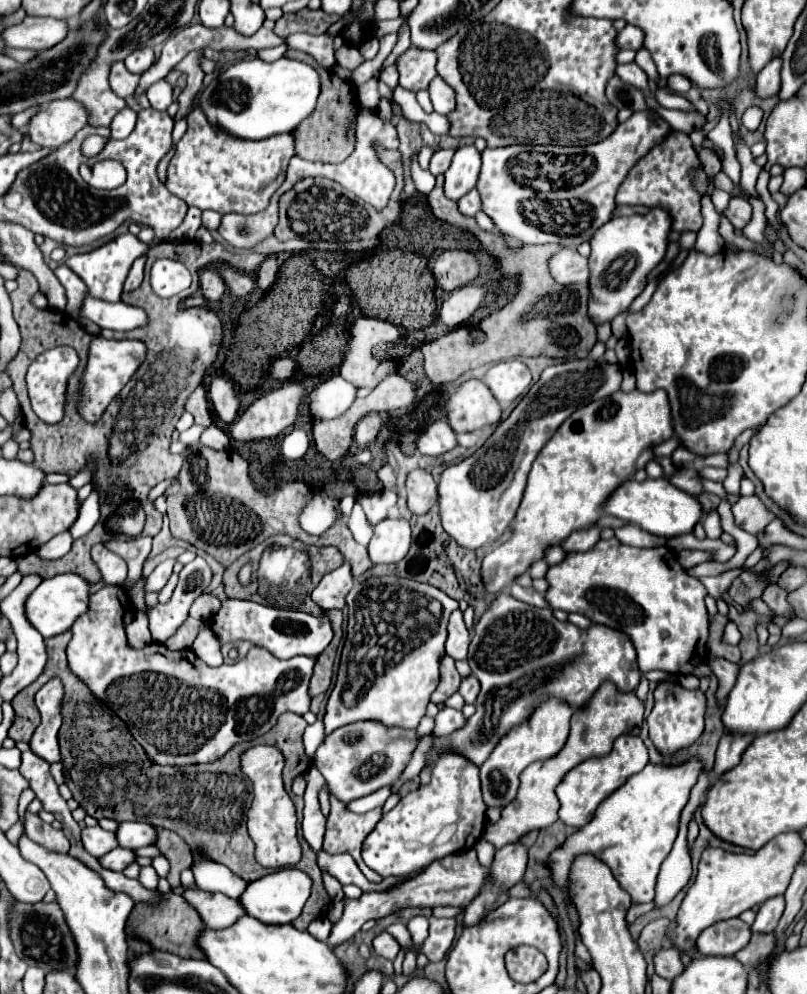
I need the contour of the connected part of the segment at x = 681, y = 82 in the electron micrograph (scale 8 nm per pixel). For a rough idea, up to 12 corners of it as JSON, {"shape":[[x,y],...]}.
{"shape":[[671,75],[667,87],[673,93],[687,93],[691,81],[683,75]]}

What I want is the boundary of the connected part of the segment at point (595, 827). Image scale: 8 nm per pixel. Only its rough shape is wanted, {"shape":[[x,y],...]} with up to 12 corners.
{"shape":[[647,765],[547,857],[579,935],[571,865],[603,861],[651,903],[701,765]]}

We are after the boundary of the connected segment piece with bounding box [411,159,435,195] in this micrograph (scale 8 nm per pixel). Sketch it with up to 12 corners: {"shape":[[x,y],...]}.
{"shape":[[413,159],[411,175],[417,189],[429,195],[435,187],[435,177],[423,171]]}

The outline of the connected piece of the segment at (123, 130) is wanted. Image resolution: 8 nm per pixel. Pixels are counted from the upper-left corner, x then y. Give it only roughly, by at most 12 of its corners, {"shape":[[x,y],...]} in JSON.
{"shape":[[129,107],[111,121],[111,137],[125,139],[131,135],[137,113]]}

